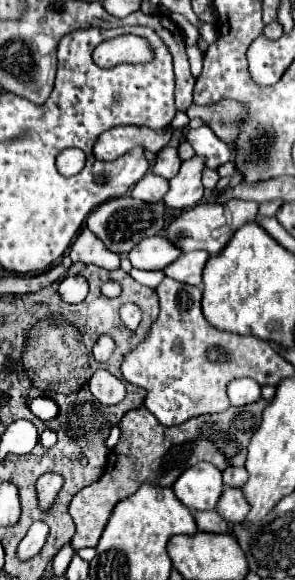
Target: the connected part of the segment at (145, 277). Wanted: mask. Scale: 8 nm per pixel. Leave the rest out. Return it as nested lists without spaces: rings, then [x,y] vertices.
[[[131,269],[131,277],[133,277],[137,283],[141,283],[141,285],[145,285],[145,287],[149,287],[149,289],[157,289],[157,285],[163,281],[165,273],[163,273],[163,271],[141,271],[141,269]]]

